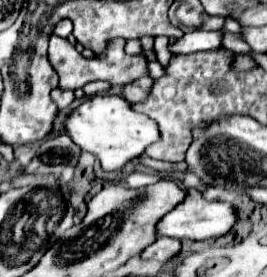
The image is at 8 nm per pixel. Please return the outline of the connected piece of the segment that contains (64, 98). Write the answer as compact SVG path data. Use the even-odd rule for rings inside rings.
M55 88L55 90L51 92L51 98L53 98L53 102L57 104L57 108L59 108L59 110L67 108L67 106L75 100L75 96L73 96L73 92L71 92L71 90L59 90L59 88Z

